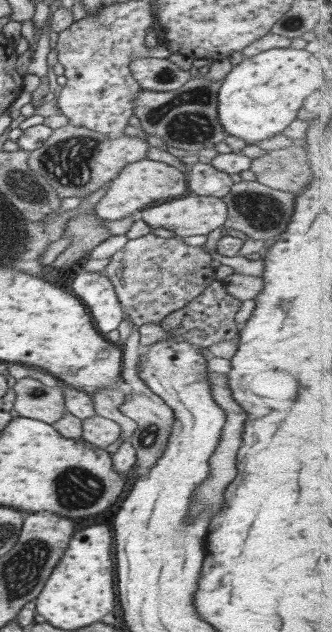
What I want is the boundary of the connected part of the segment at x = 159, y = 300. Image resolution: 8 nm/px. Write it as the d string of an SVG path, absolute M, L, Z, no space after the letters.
M152 234L130 239L114 253L106 265L107 277L113 284L125 315L142 326L159 324L172 311L185 307L216 278L211 255L202 246L191 246L183 239L163 238Z

